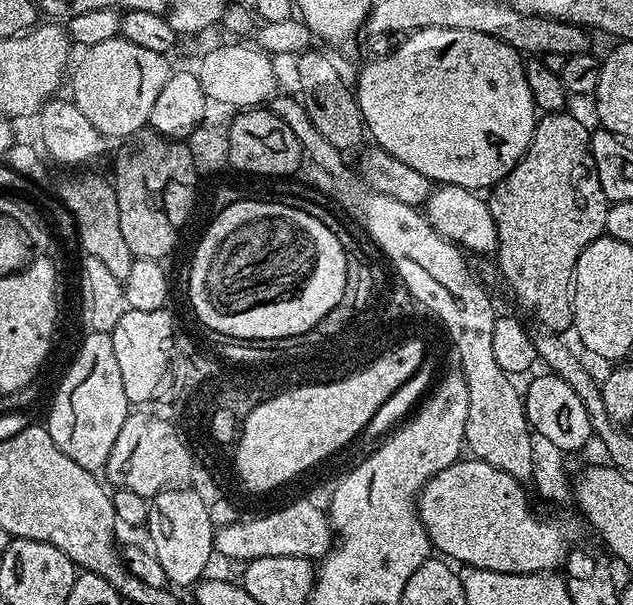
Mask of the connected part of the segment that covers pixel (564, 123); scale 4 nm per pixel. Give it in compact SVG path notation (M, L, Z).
M569 110L544 113L537 121L529 149L523 154L523 158L513 167L511 174L507 174L507 178L500 180L487 196L491 218L495 218L495 230L497 231L495 259L497 259L497 268L501 271L506 286L513 291L514 298L534 316L532 319L536 323L542 324L545 328L550 328L552 332L558 334L564 333L566 331L564 328L568 329L573 322L573 271L577 269L579 254L583 254L583 250L587 250L587 246L591 242L595 242L605 232L607 210L611 203L603 194L603 186L599 182L599 174L595 170L595 158L591 154L591 146L589 145L590 139L591 128L588 128L579 117L572 116Z

